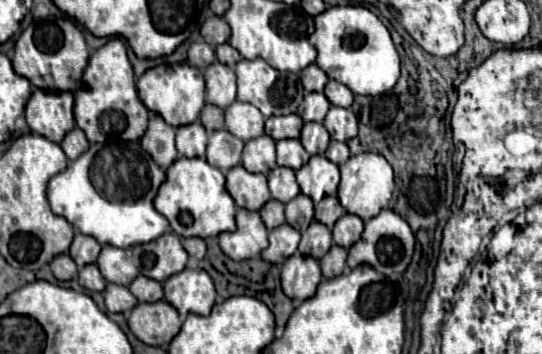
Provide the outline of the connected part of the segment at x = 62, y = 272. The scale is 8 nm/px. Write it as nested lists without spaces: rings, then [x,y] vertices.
[[[69,255],[55,257],[55,261],[51,261],[51,271],[57,277],[57,281],[69,281],[77,277],[77,265],[75,261],[71,261]]]

